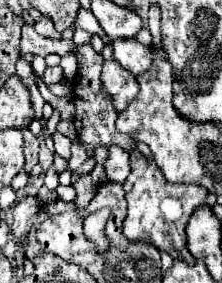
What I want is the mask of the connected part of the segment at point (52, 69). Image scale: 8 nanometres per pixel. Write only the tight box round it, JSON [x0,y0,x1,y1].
[43,66,63,86]

